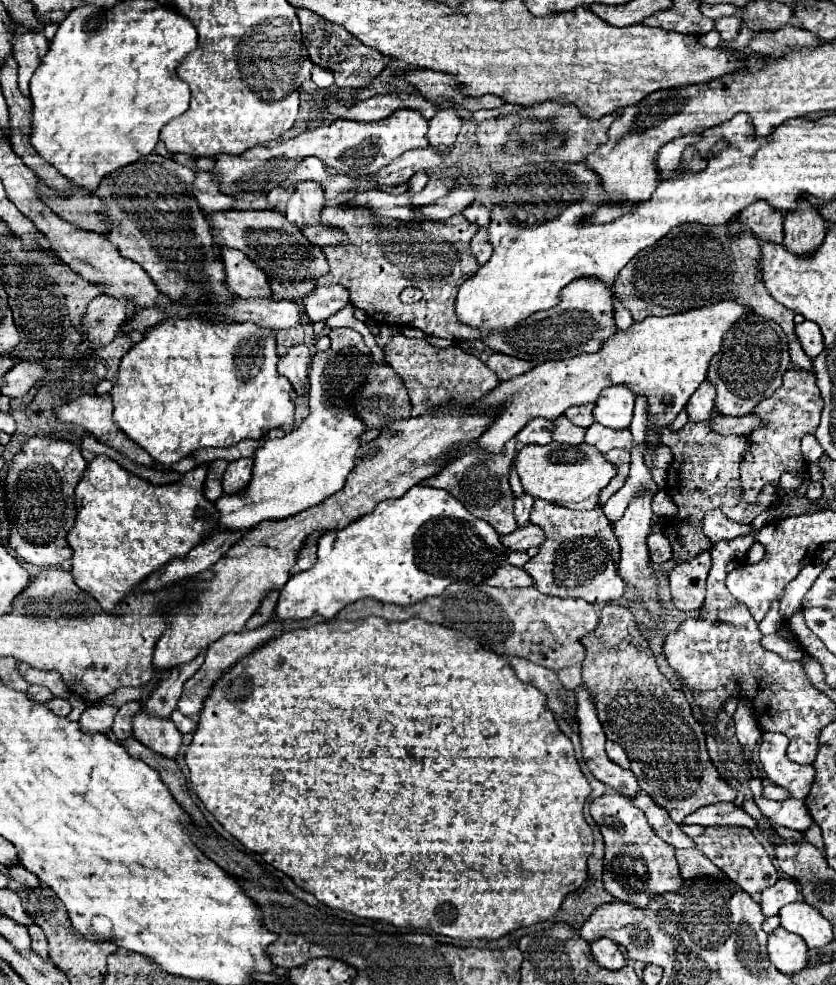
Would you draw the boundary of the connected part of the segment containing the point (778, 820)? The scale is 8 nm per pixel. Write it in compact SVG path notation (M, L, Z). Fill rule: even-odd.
M761 776L750 780L750 788L754 792L754 802L758 804L760 812L778 826L786 826L790 830L808 830L812 826L812 816L804 804L804 800L788 798L782 802L774 802L762 796L763 786Z

